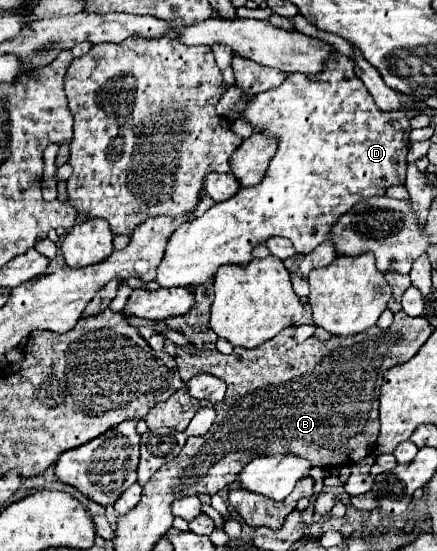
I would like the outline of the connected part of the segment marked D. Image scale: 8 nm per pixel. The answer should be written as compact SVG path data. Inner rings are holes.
M337 51L329 55L323 63L323 71L315 75L289 73L287 79L269 91L261 91L249 99L243 111L243 119L257 133L277 135L277 151L269 163L263 181L257 187L239 189L231 199L215 203L203 217L185 221L171 237L161 263L157 265L155 281L161 287L179 285L201 285L213 279L215 271L225 263L245 265L253 259L251 249L265 239L279 235L293 241L295 251L305 255L325 241L329 227L339 215L349 211L353 203L367 199L371 195L383 195L387 187L405 181L405 155L409 147L409 119L417 113L383 113L377 109L371 93L363 81L355 75L355 63ZM341 91L339 103L333 101Z

